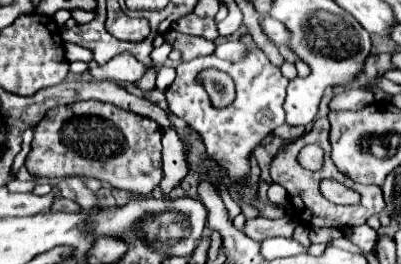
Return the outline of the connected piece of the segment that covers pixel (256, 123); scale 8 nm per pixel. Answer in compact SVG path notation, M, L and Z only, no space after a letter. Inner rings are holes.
M245 36L243 40L249 48L249 54L237 62L221 60L217 56L201 56L191 62L181 62L177 66L177 78L165 90L165 96L167 96L171 112L183 118L189 124L189 128L197 130L197 134L201 136L201 142L207 148L209 158L217 160L225 168L227 178L233 182L239 194L239 206L243 214L247 218L257 218L259 210L241 196L241 190L245 188L249 170L251 170L249 156L253 154L253 150L261 144L265 136L269 136L277 126L285 122L283 100L285 100L285 90L287 90L289 80L281 74L279 66L271 64L271 60L261 52L261 48L255 46L251 36ZM207 68L217 68L221 72L227 72L235 82L235 100L221 110L211 104L205 88L197 80L199 72Z

